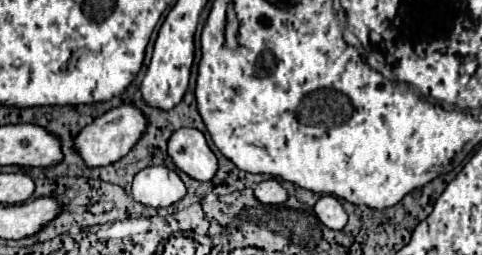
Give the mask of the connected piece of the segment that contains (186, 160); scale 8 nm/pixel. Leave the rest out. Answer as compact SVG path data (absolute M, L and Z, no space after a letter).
M178 129L168 141L168 153L176 167L196 181L210 181L218 171L216 155L208 147L204 133L198 129Z

